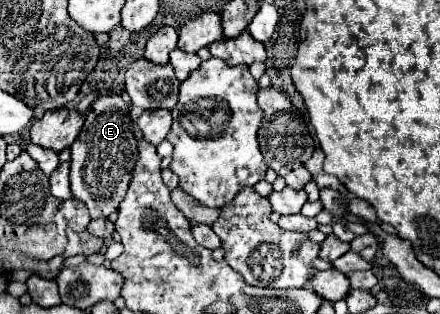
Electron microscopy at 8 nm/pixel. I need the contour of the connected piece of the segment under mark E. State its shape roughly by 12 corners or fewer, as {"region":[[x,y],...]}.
{"region":[[101,96],[71,146],[71,192],[117,210],[137,162],[125,100]]}

